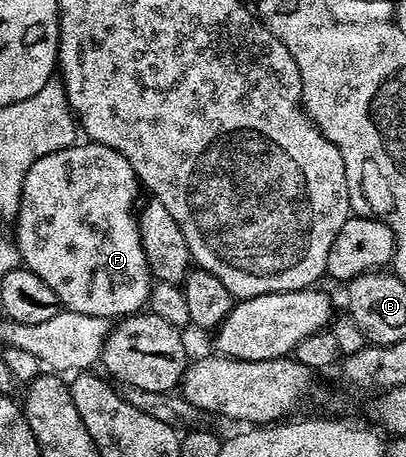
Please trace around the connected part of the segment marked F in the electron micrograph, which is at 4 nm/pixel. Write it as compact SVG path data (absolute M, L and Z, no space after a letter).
M79 141L48 156L40 156L28 168L16 219L18 256L25 269L36 272L56 292L65 309L84 316L121 320L128 314L139 313L149 303L152 275L138 227L138 190L140 183L132 164L128 164L119 150L99 142Z

